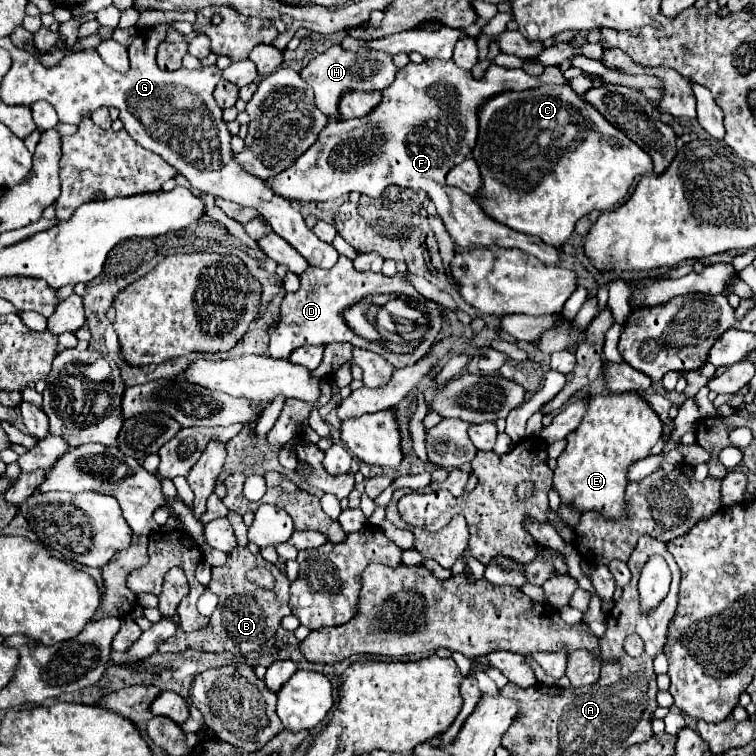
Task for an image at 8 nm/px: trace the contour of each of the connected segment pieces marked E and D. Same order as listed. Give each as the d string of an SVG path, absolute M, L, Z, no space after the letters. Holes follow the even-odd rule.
M623 392L623 394L589 394L587 398L587 412L583 414L583 420L577 430L573 430L565 440L567 446L557 458L555 468L555 490L561 496L563 504L573 504L579 514L597 510L607 518L619 518L623 516L623 492L627 482L627 468L649 456L649 450L661 440L663 434L663 422L655 412L651 412L651 406L637 394L637 392Z
M339 256L337 264L333 268L329 268L329 270L321 270L321 268L309 266L301 274L301 288L299 288L299 292L285 294L285 298L281 302L281 316L283 316L283 320L279 320L279 328L275 328L275 332L269 332L269 336L271 336L269 358L275 358L275 360L289 358L289 354L295 348L301 348L301 346L307 346L307 344L315 344L315 346L323 344L325 346L325 344L331 344L331 342L349 342L353 346L367 348L367 350L373 350L373 352L385 356L385 360L393 368L405 368L405 366L411 366L411 364L419 362L427 354L427 350L433 346L435 336L441 330L439 306L433 300L427 300L419 292L415 292L415 288L407 280L403 280L401 274L397 274L393 278L387 278L383 274L357 272L353 268L353 262L347 256ZM375 294L397 294L397 296L407 296L407 298L413 298L413 300L425 304L427 314L429 314L429 328L427 328L421 344L411 354L391 354L379 342L369 342L369 340L363 340L361 336L357 336L347 326L347 322L343 320L343 312L349 306L361 302L363 298L371 298Z

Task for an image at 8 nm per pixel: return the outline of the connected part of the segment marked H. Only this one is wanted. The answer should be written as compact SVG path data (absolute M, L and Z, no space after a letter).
M331 46L323 54L317 54L303 70L303 80L311 86L315 96L315 106L327 116L335 120L343 120L339 112L339 100L347 92L373 92L385 90L393 84L397 76L397 68L393 64L393 56L381 50L359 48L359 50L345 50L341 46Z

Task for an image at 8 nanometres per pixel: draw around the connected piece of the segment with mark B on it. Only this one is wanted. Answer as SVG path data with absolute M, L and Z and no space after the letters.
M237 546L233 552L229 552L227 562L219 568L213 568L213 578L209 582L209 590L219 596L217 610L213 612L207 628L201 628L197 632L183 632L177 630L171 638L167 638L163 644L159 644L159 654L179 654L187 648L199 650L199 652L231 652L231 654L249 654L257 652L279 628L281 620L291 614L289 610L289 580L279 570L269 568L275 574L275 590L265 592L259 586L251 584L245 578L245 572L259 566L259 556L251 554L247 548Z

